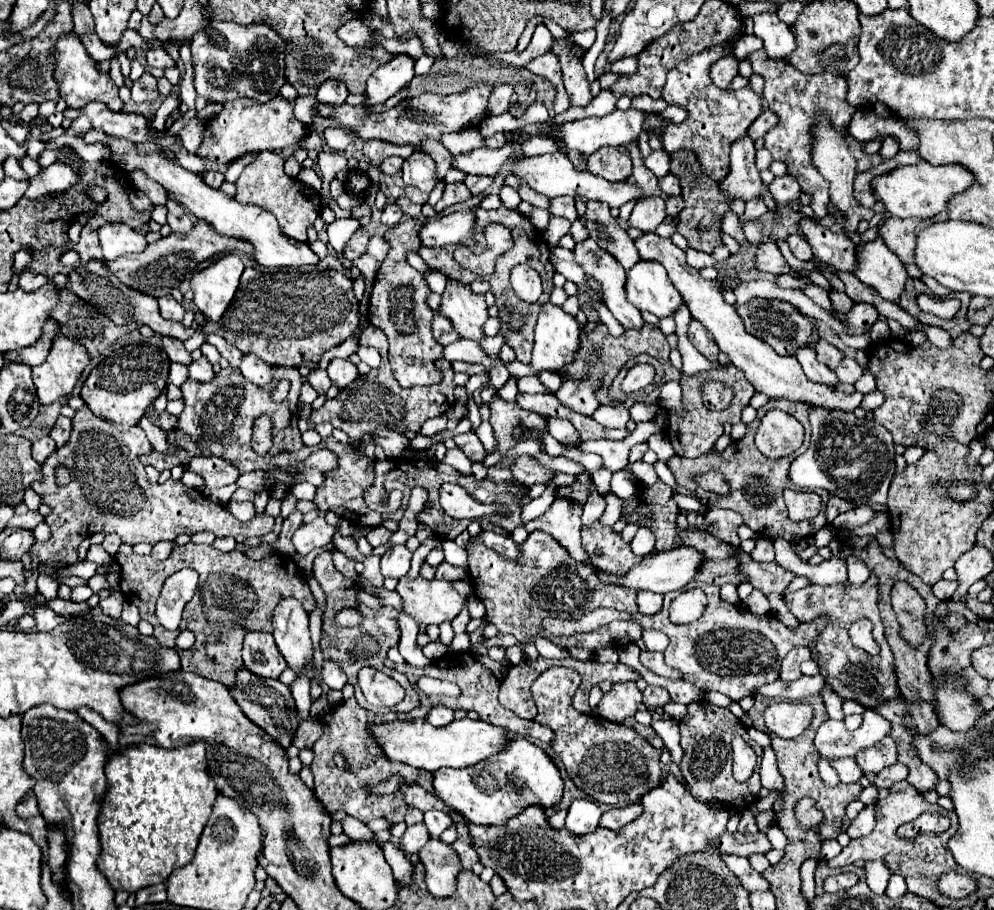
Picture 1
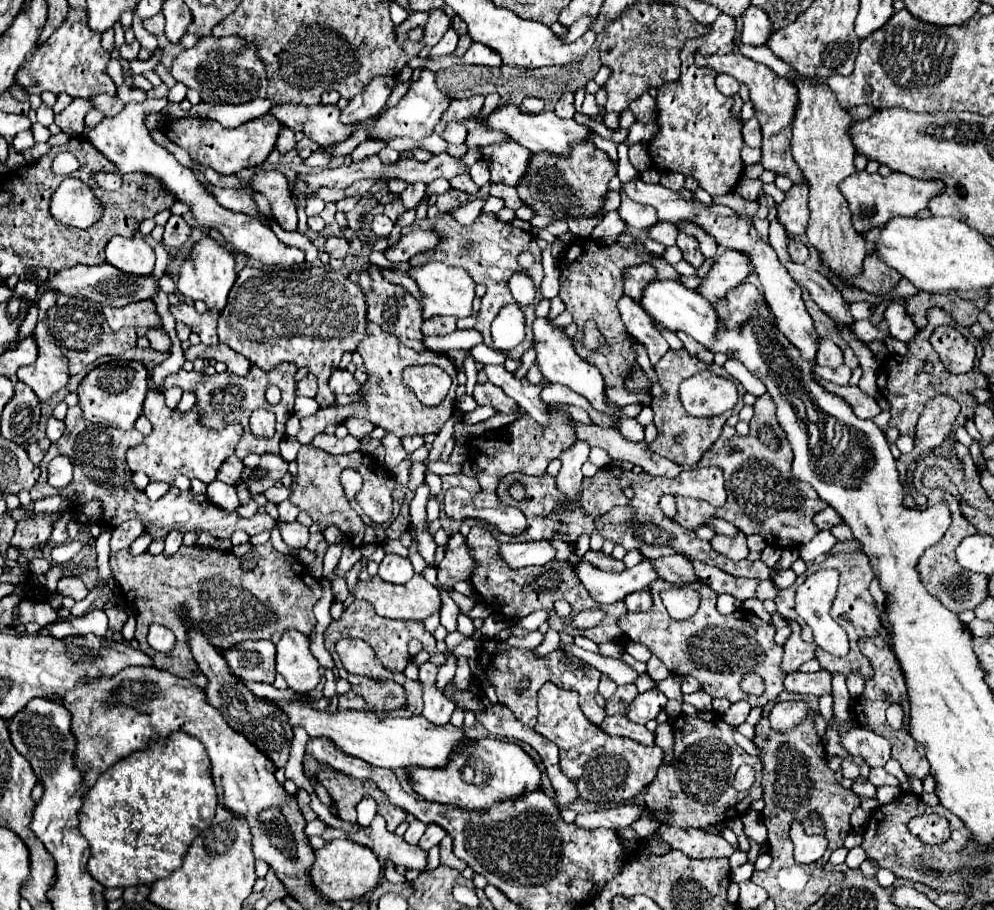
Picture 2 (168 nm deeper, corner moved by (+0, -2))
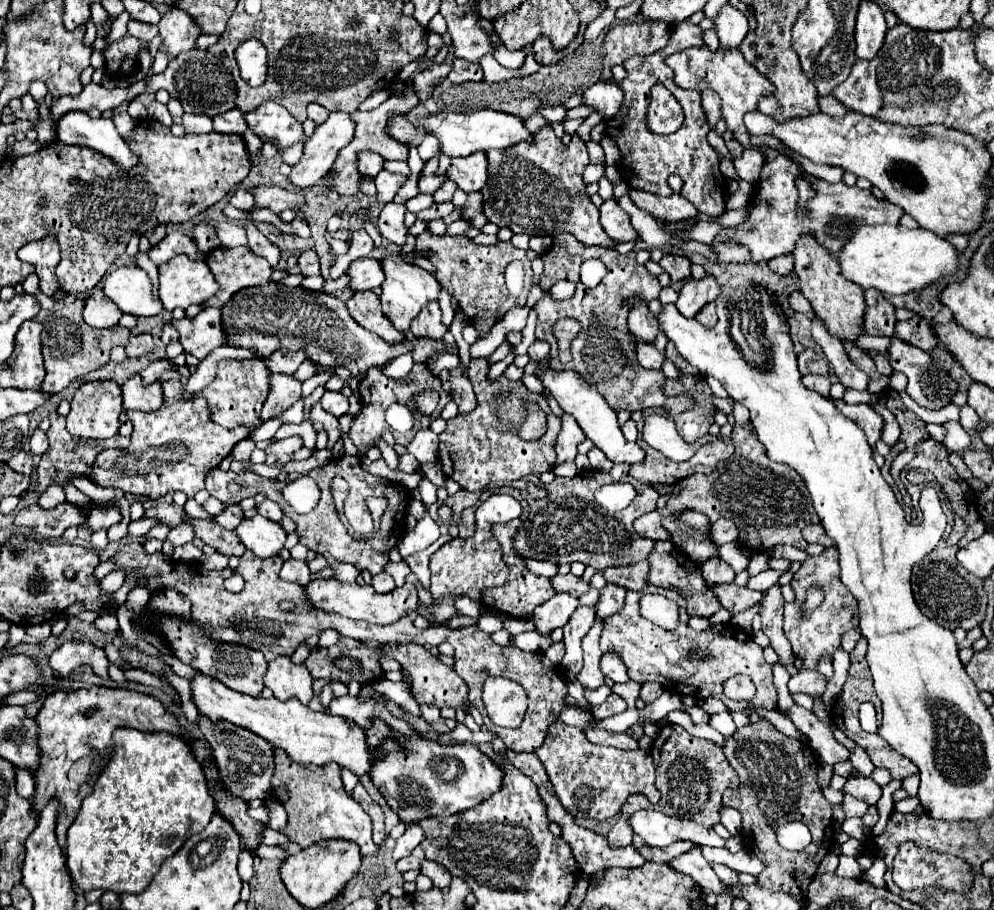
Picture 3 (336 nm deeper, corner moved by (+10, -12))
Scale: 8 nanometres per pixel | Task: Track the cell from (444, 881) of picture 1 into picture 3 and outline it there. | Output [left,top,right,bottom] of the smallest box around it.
[272,748,378,854]

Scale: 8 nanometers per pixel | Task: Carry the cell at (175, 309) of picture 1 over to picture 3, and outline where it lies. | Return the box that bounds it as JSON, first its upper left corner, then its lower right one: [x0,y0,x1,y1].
[170,308,228,360]

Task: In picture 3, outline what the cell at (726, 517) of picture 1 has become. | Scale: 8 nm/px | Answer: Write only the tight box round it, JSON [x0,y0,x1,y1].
[702,560,734,586]

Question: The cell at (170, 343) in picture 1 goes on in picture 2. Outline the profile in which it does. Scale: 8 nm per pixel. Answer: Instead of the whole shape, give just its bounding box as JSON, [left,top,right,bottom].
[146,328,172,352]

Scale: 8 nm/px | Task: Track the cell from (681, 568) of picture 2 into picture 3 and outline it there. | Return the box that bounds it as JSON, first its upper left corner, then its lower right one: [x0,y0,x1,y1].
[602,562,648,590]

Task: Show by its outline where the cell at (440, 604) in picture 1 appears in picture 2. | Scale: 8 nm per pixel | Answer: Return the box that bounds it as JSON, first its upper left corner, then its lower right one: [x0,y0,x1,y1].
[356,574,442,622]

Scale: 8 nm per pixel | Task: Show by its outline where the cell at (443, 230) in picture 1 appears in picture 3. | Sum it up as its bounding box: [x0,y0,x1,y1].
[346,258,384,292]

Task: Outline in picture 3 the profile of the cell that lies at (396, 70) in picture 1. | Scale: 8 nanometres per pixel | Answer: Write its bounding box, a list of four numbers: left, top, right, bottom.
[286,112,354,188]

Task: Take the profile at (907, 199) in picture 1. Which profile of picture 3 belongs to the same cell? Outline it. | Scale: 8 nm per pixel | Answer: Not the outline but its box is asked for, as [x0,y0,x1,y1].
[716,148,904,264]

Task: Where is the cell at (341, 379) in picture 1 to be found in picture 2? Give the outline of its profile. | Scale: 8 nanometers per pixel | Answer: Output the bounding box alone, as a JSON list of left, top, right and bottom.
[330,370,360,394]

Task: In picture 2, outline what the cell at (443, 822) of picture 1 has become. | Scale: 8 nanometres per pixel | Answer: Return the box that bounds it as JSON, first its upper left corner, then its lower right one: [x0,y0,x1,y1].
[420,824,446,850]

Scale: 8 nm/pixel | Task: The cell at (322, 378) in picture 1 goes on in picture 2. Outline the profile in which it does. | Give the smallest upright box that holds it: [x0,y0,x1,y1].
[296,374,318,398]

